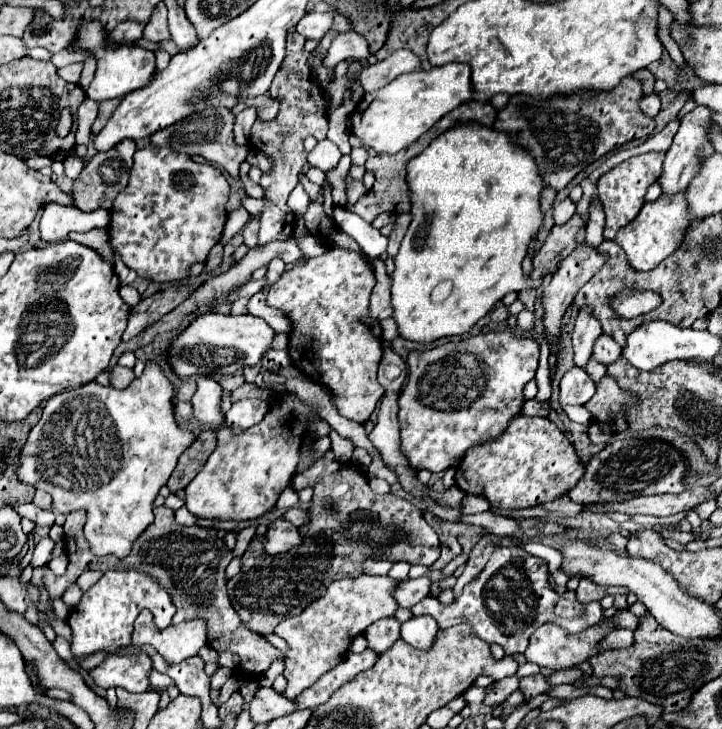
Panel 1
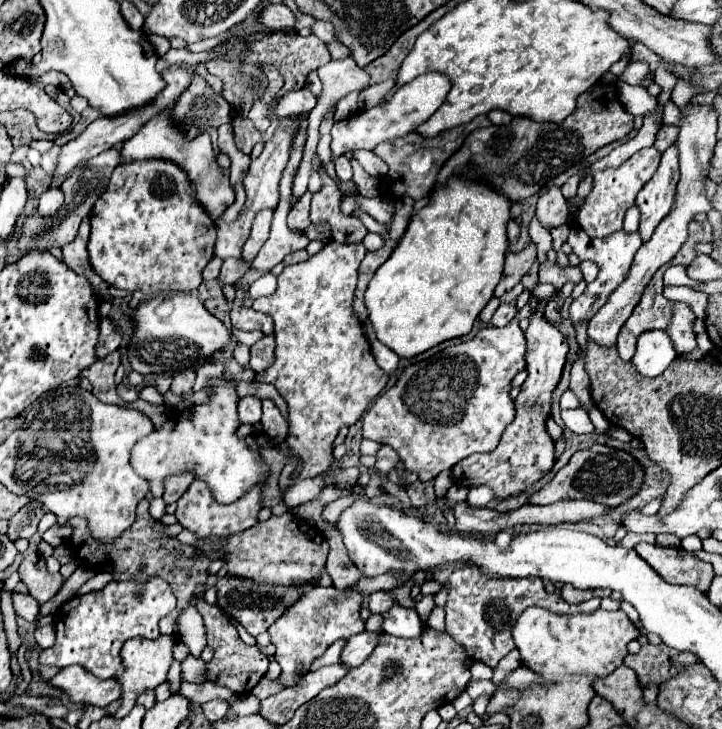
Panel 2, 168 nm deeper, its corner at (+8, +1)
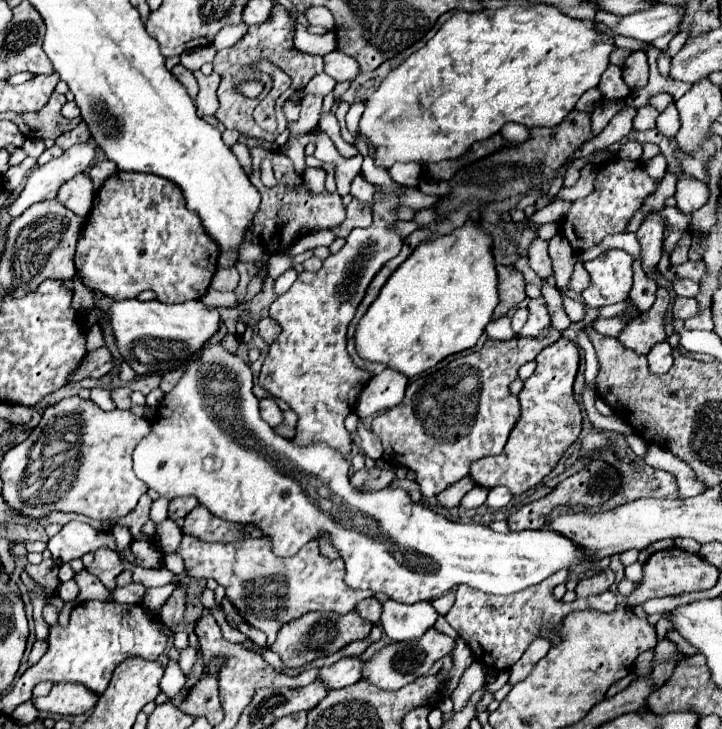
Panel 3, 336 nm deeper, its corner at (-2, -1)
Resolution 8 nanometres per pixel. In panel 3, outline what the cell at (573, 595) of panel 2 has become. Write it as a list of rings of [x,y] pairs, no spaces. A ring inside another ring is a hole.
[[[608,570],[604,572],[604,576],[594,576],[594,578],[582,578],[576,586],[576,594],[578,598],[588,598],[588,596],[596,596],[602,594],[606,590],[610,590],[610,586],[614,584],[614,572]]]

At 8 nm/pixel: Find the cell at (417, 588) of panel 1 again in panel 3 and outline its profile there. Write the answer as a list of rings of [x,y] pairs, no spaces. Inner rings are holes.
[[[366,598],[366,600],[362,600],[362,602],[356,606],[356,610],[358,610],[360,616],[364,616],[368,622],[378,624],[378,620],[380,620],[380,616],[382,616],[382,602],[378,602],[376,598]]]

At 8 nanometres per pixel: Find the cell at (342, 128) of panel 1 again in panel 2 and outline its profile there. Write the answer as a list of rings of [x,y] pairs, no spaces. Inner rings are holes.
[[[346,156],[336,158],[336,160],[334,160],[334,166],[336,166],[336,174],[338,174],[338,178],[340,178],[342,182],[352,180],[352,166],[350,166],[350,162],[348,162]]]

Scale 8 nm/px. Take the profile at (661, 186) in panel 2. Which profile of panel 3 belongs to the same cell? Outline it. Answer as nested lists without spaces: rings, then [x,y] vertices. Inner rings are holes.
[[[652,210],[650,214],[646,214],[642,226],[636,232],[640,246],[642,246],[644,272],[656,268],[656,264],[660,262],[664,230],[666,230],[666,224],[664,224],[664,218],[660,216],[660,210]]]

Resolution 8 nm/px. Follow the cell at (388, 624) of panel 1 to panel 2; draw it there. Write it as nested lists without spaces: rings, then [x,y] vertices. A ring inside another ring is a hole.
[[[360,632],[358,636],[348,638],[346,640],[346,646],[342,648],[340,662],[346,668],[360,666],[372,654],[376,642],[378,642],[378,634],[374,634],[374,632]]]

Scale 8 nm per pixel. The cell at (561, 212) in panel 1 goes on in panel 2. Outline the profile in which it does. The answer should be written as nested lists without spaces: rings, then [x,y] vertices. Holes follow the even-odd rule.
[[[552,186],[548,192],[540,194],[536,214],[538,214],[538,220],[542,222],[542,226],[548,230],[568,222],[568,218],[570,218],[568,206],[566,206],[566,200],[558,186]]]

